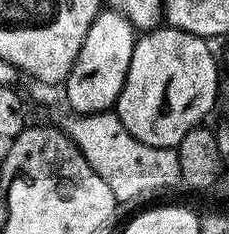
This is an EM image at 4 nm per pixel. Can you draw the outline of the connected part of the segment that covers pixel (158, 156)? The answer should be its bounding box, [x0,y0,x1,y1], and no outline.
[68,111,181,203]

